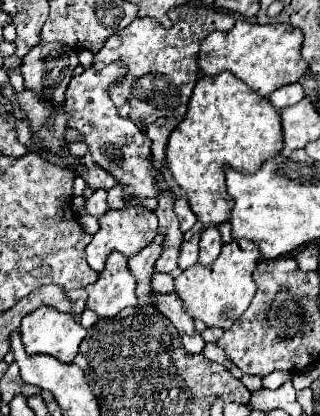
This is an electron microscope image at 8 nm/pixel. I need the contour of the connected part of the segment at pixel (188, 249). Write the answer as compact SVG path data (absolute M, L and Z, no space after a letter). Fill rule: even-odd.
M196 234L192 240L182 242L182 246L180 246L180 262L178 262L178 266L182 270L186 270L186 268L190 268L190 266L194 266L198 262L198 240L200 240L200 236Z

